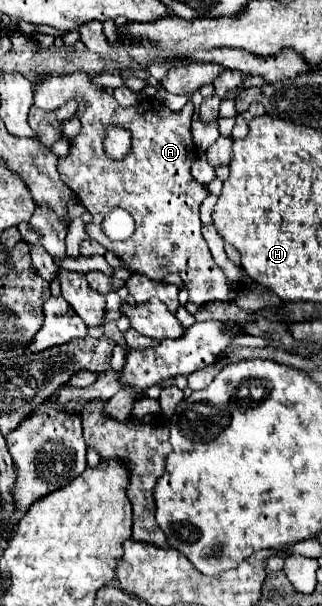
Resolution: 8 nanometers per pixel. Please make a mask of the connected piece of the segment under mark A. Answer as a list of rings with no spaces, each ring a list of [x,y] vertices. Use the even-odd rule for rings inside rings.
[[[79,71],[71,75],[51,75],[33,85],[33,101],[43,111],[53,111],[61,103],[65,103],[65,99],[77,99],[77,103],[81,105],[81,111],[77,113],[81,121],[81,133],[71,141],[69,155],[59,159],[57,169],[61,171],[61,179],[65,181],[65,185],[69,185],[69,189],[79,197],[85,209],[89,209],[89,213],[93,215],[91,223],[85,227],[87,235],[99,241],[105,249],[113,251],[121,259],[123,267],[131,273],[141,273],[149,279],[163,279],[163,275],[167,273],[179,273],[188,289],[189,301],[195,305],[203,305],[211,301],[233,301],[237,287],[227,277],[223,277],[223,271],[213,261],[211,251],[201,235],[199,205],[209,195],[209,191],[205,185],[197,183],[191,175],[191,163],[195,161],[195,151],[197,151],[191,139],[191,117],[195,113],[195,105],[187,101],[187,105],[181,111],[171,111],[159,99],[153,97],[153,99],[143,99],[133,107],[119,107],[113,95],[109,95],[101,87],[95,87],[89,81],[89,75],[79,73]],[[109,123],[121,123],[123,127],[129,127],[129,131],[133,133],[131,153],[123,161],[117,161],[117,163],[113,163],[111,159],[105,159],[105,151],[101,149],[101,139]],[[111,207],[123,207],[133,215],[137,227],[131,239],[111,241],[101,233],[101,221],[109,213]]]

